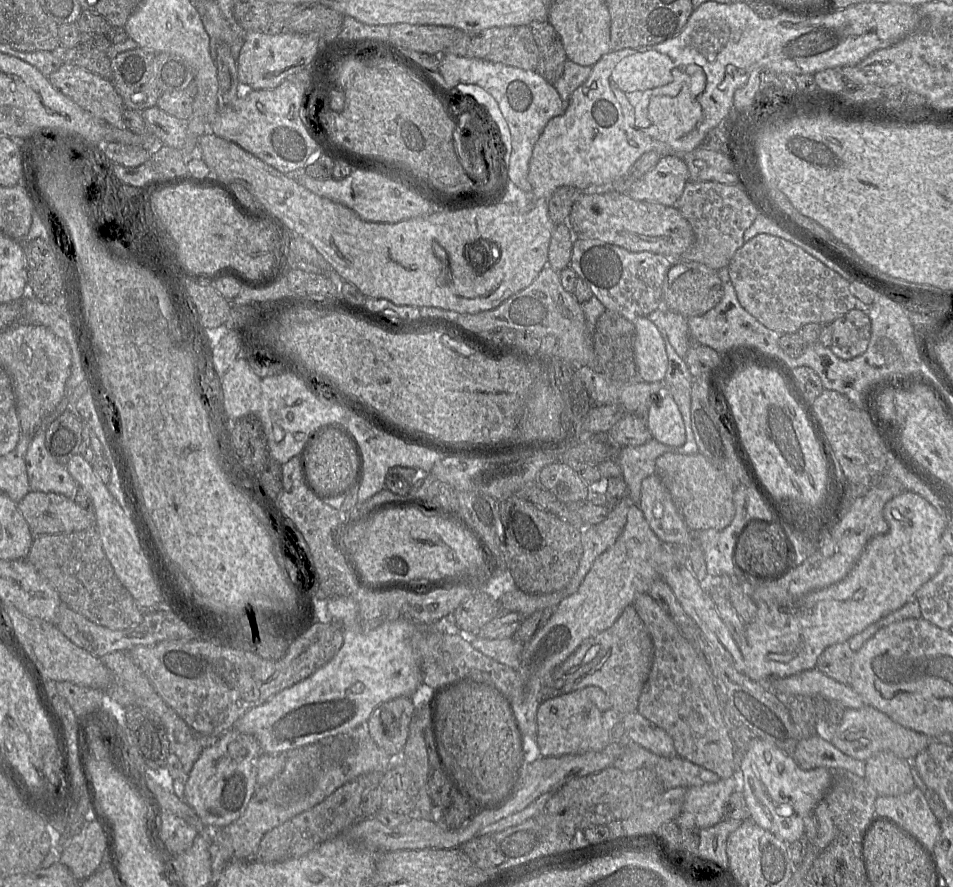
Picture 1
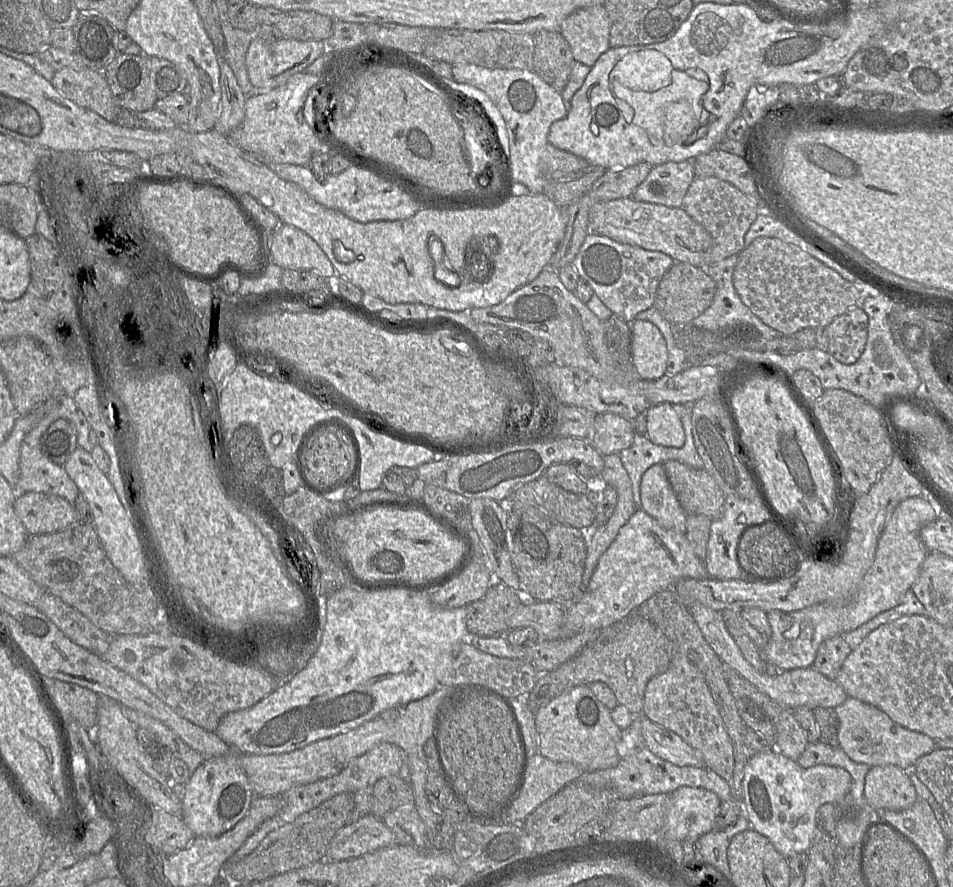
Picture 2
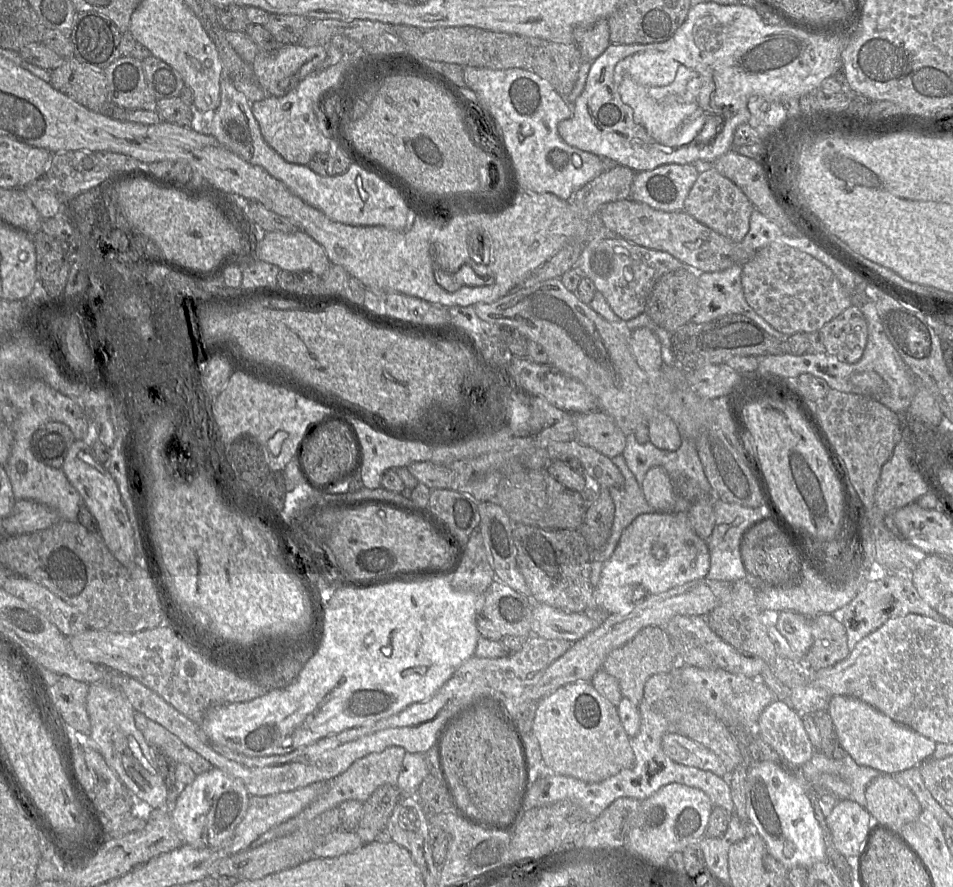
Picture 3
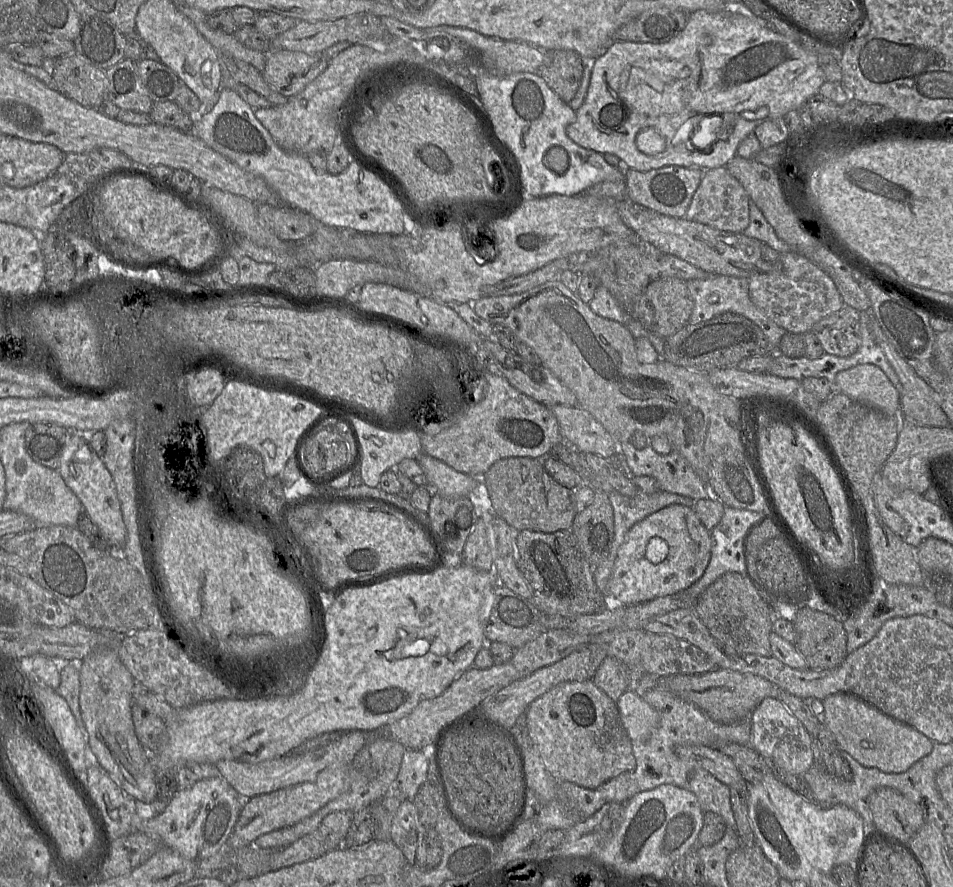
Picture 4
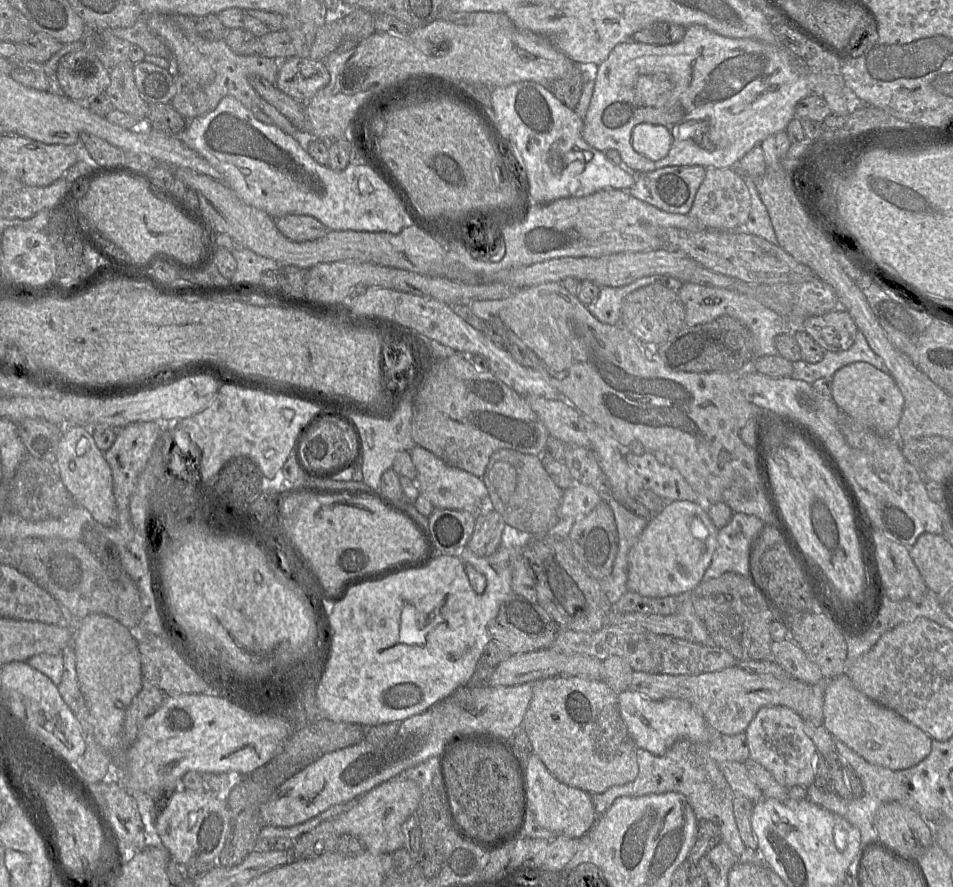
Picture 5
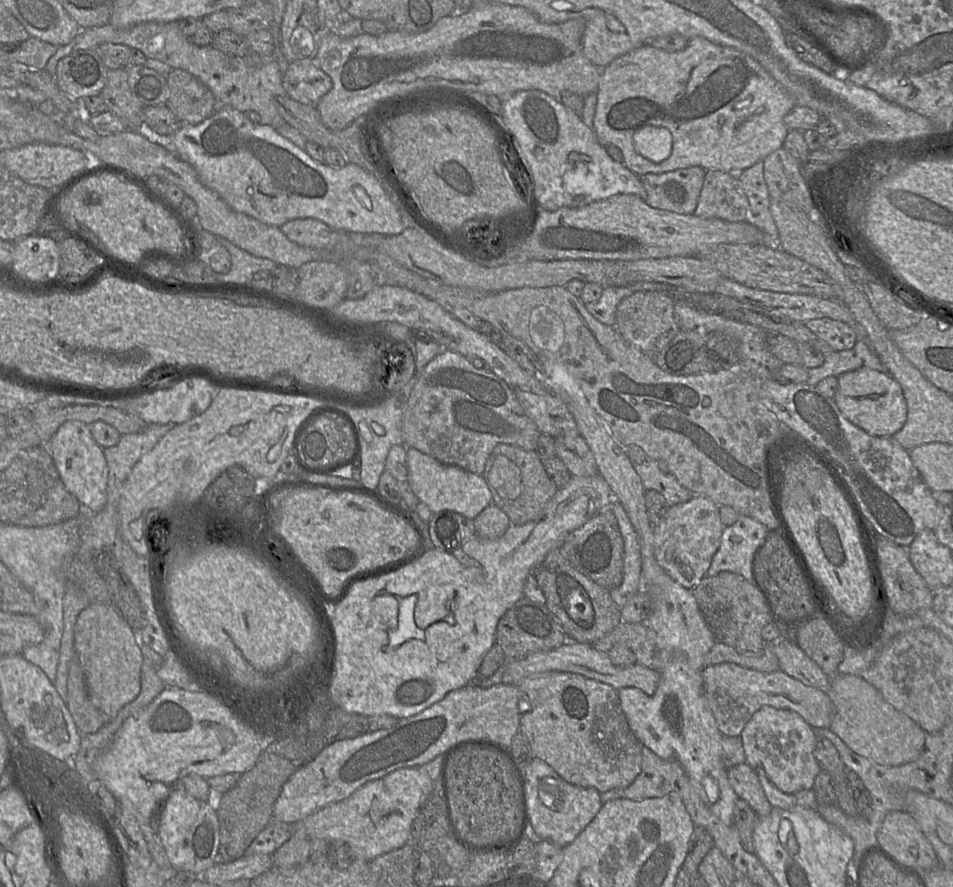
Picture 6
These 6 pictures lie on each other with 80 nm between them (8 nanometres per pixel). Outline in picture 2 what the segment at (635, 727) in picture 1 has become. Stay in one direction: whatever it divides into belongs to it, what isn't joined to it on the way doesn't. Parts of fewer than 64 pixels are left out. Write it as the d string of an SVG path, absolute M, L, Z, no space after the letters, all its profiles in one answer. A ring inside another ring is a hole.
M634 715L634 716L640 716L640 724L641 724L641 734L644 739L644 742L647 746L647 748L656 756L660 757L663 760L666 760L674 765L677 766L693 766L693 767L705 767L705 763L703 760L702 755L696 751L694 748L692 748L690 745L688 745L679 735L676 733L656 725L652 721L650 721L647 717L644 715Z

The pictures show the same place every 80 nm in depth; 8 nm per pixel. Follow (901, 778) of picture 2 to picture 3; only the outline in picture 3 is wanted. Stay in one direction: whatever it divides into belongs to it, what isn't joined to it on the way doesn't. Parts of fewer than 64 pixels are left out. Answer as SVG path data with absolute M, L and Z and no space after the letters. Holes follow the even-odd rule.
M881 774L872 780L865 796L871 823L877 822L896 834L902 835L901 828L915 821L922 811L913 792L889 774Z

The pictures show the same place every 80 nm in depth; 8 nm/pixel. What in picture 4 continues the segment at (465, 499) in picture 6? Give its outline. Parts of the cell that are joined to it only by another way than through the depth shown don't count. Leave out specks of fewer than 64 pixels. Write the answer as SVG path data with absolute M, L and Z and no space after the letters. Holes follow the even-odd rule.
M423 452L416 460L424 471L427 486L434 494L440 494L447 498L467 496L481 478L458 472L446 463Z

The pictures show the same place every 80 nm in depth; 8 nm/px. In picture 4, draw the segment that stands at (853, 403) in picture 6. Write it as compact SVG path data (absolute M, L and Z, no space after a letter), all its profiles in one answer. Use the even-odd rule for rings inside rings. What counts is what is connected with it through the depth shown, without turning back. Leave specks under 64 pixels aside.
M859 364L838 372L833 393L843 393L887 415L895 415L900 408L899 391L887 375L873 364Z

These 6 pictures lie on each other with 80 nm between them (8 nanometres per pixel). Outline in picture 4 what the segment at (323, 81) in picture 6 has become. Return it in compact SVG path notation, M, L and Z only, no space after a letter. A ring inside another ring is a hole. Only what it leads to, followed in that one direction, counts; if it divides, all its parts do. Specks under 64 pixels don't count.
M273 50L267 54L267 60L262 75L265 81L285 97L300 93L308 83L320 75L328 66L325 52L307 54L301 51Z

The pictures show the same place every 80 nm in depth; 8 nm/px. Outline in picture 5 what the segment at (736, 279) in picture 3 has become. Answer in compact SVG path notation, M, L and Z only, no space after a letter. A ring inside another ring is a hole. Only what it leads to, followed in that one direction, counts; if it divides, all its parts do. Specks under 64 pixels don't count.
M684 282L678 290L679 298L685 308L685 326L696 326L728 315L744 323L755 337L755 357L779 355L775 346L775 338L784 333L792 333L789 322L767 308L756 298L734 290L714 287L694 282Z

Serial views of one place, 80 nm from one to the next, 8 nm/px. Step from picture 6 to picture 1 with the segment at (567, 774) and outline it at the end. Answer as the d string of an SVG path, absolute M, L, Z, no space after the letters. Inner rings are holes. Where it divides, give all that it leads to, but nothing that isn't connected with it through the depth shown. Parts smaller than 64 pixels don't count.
M581 690L545 700L538 708L536 742L541 756L554 757L601 751L611 741L610 732L603 726L602 712Z

